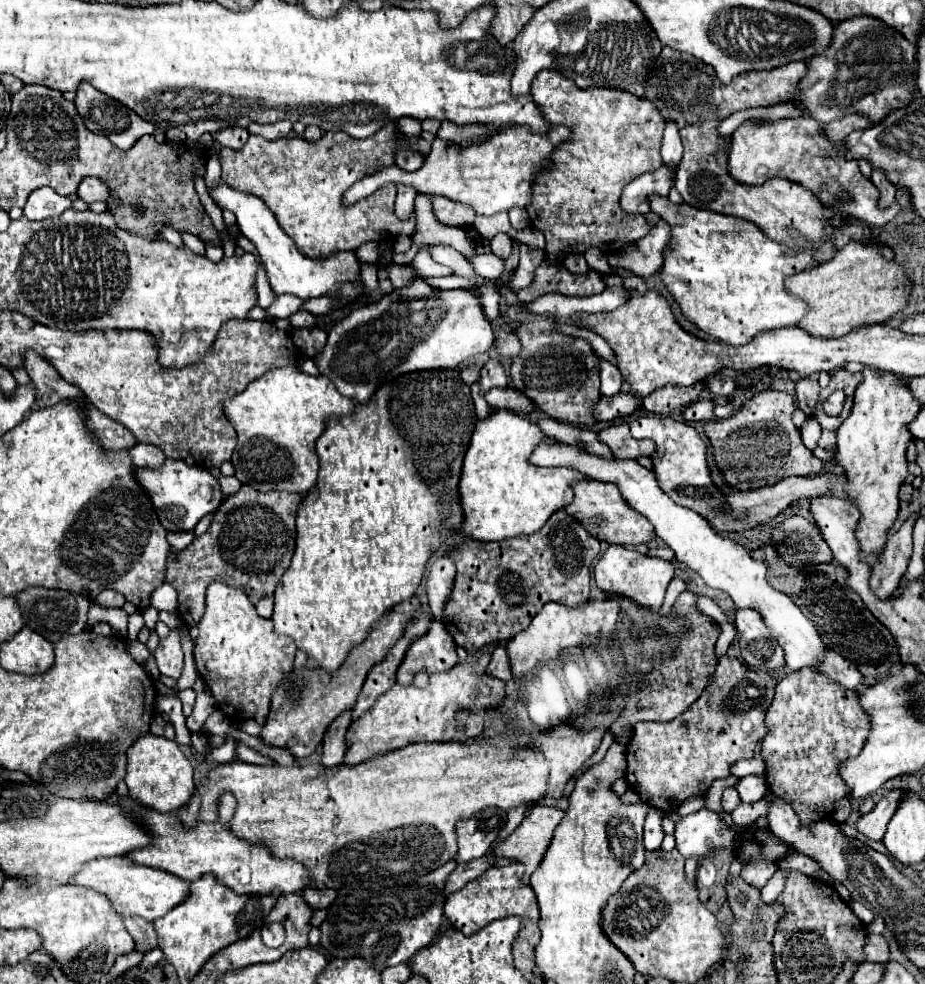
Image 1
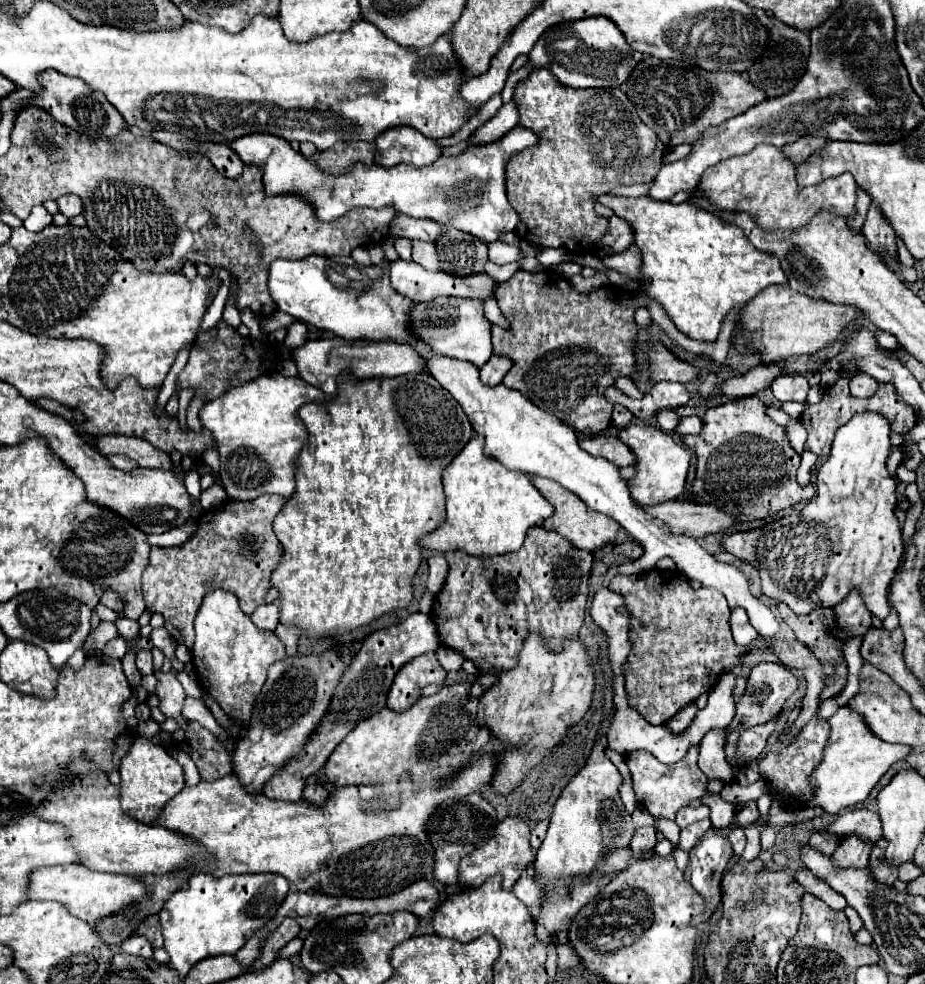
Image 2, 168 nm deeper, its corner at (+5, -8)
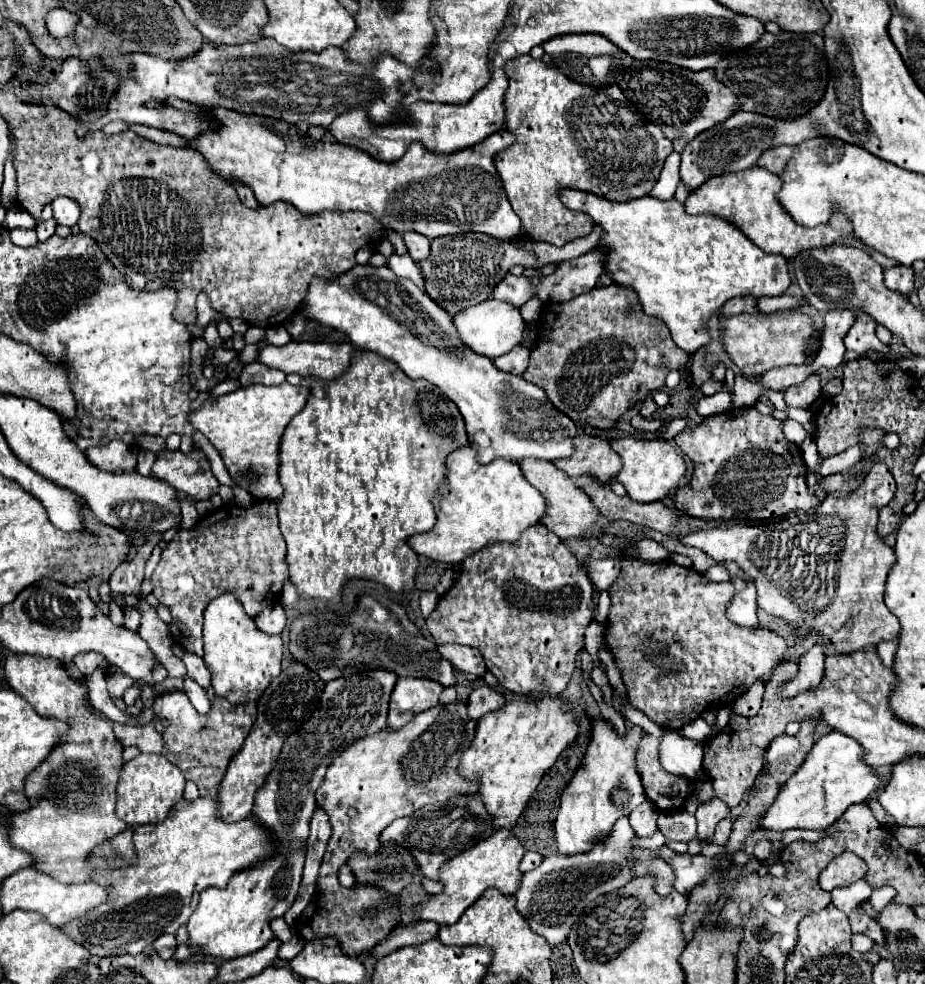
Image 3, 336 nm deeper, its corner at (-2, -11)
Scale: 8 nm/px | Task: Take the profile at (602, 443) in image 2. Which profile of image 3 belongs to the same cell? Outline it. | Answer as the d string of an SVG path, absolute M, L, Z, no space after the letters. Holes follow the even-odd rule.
M580 433L574 439L574 447L576 451L572 453L572 459L558 459L554 463L570 479L576 475L592 475L592 479L600 479L600 483L606 485L622 467L622 459L612 451L606 439Z

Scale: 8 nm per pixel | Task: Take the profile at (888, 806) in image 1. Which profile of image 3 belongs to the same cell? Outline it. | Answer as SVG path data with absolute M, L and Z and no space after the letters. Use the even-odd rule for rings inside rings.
M842 853L838 859L832 859L832 863L820 873L820 887L824 891L832 891L836 887L848 887L862 879L866 875L866 863L864 859L852 855L852 853Z

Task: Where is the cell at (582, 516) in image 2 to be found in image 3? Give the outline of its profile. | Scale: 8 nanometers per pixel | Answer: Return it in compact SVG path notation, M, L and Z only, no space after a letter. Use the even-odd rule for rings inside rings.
M524 459L524 463L518 463L518 465L520 465L526 481L530 485L534 485L546 499L546 511L540 517L540 523L544 527L548 527L548 531L556 533L560 539L580 537L588 527L592 527L598 521L600 511L592 505L590 497L584 491L576 489L574 483L570 481L570 477L564 471L560 471L556 465L544 463L542 459Z

